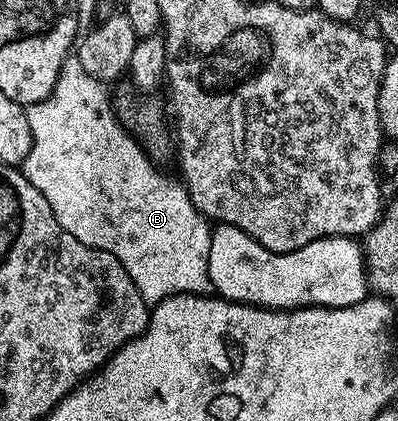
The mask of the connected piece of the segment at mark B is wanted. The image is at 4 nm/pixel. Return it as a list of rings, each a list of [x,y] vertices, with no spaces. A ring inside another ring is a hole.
[[[76,56],[65,58],[53,93],[48,98],[44,98],[42,102],[25,107],[27,124],[31,128],[33,147],[31,152],[27,152],[25,159],[20,162],[19,169],[31,184],[35,184],[35,188],[39,188],[39,192],[43,192],[43,200],[47,200],[47,204],[51,204],[51,212],[55,212],[55,220],[59,220],[59,224],[63,224],[63,228],[67,232],[71,232],[71,236],[75,236],[75,240],[87,244],[92,250],[111,252],[111,256],[115,256],[115,260],[119,260],[119,264],[123,264],[127,276],[131,276],[131,280],[135,280],[135,288],[139,288],[145,302],[156,304],[165,298],[170,298],[172,294],[205,294],[210,289],[209,273],[207,272],[207,256],[211,252],[211,236],[213,235],[210,223],[197,211],[193,201],[189,198],[189,191],[185,189],[184,185],[164,178],[153,167],[156,166],[154,159],[146,154],[144,146],[122,126],[120,118],[115,113],[115,106],[111,98],[109,102],[109,89],[110,87],[106,83],[100,82],[98,78],[91,77],[88,72],[84,71],[83,64],[79,64]]]

